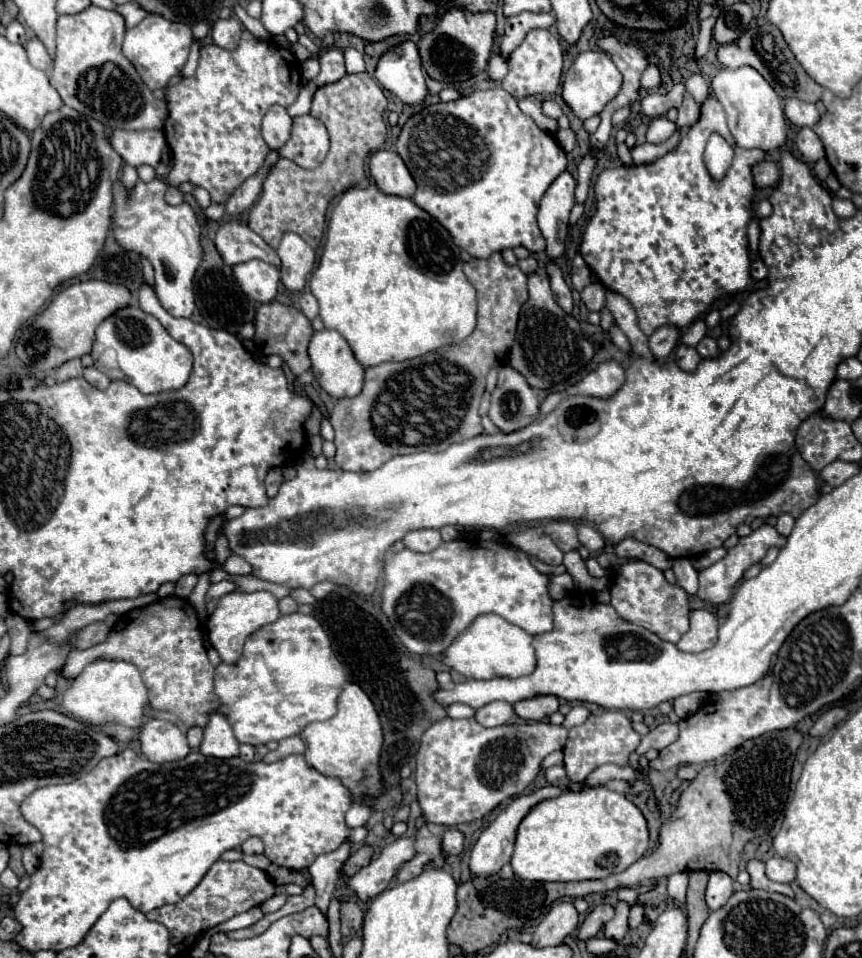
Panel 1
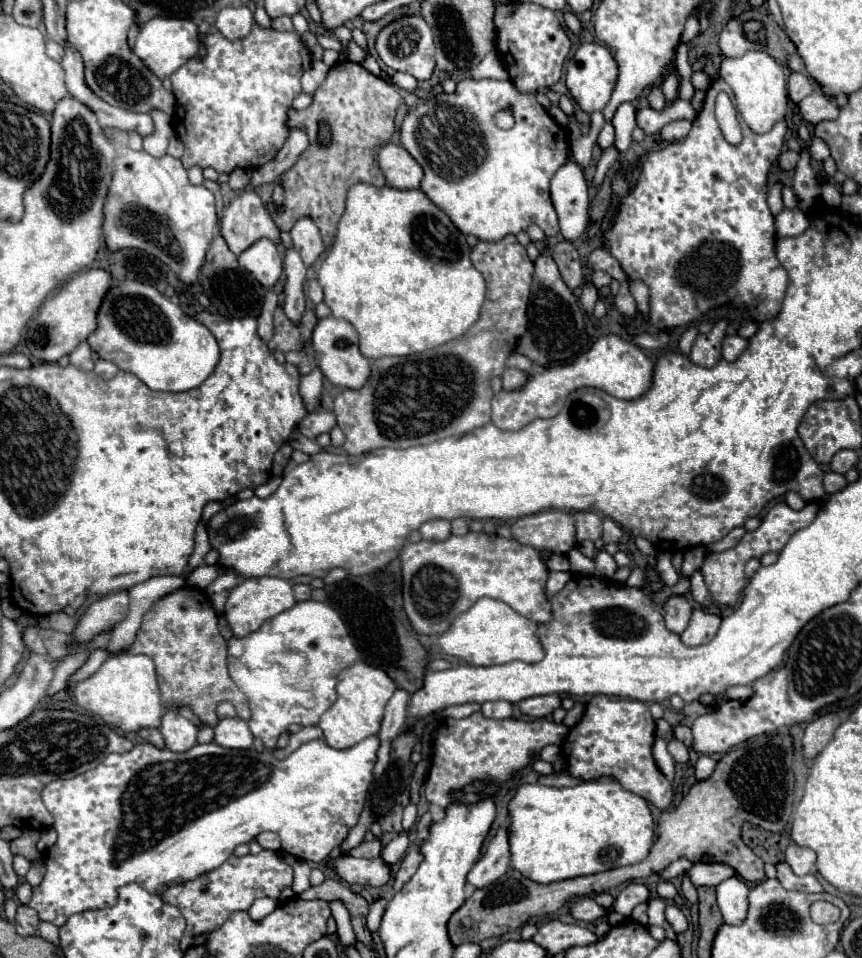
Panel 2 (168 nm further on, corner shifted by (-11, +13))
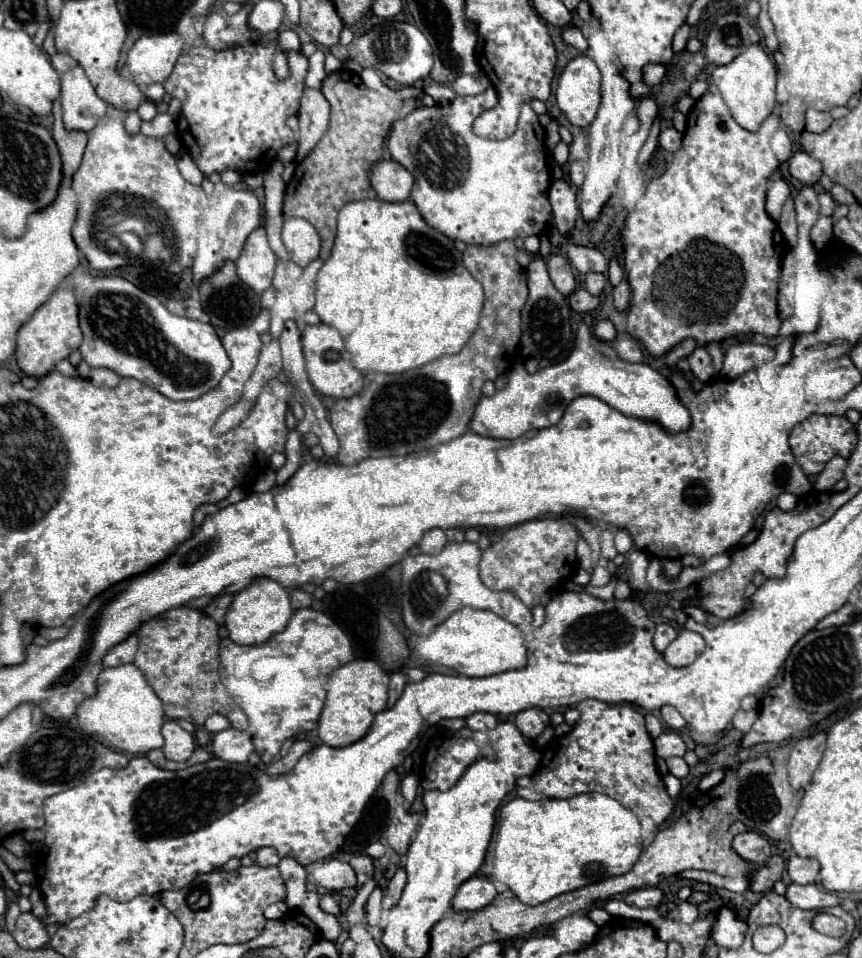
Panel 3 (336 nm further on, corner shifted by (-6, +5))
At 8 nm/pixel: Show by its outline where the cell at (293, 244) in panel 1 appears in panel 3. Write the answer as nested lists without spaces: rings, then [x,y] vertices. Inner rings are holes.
[[[287,219],[281,239],[291,255],[291,261],[295,261],[299,267],[307,267],[319,257],[319,235],[305,219]]]

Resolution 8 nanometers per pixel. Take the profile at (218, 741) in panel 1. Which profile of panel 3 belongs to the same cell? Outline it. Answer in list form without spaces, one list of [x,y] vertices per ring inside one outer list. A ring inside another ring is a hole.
[[[229,727],[213,735],[211,749],[213,749],[213,755],[223,761],[245,763],[253,753],[253,741],[245,731]]]

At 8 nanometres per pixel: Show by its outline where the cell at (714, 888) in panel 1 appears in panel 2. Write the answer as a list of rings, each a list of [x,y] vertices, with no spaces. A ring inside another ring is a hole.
[[[730,877],[722,881],[716,887],[716,891],[718,891],[718,907],[722,911],[724,923],[742,925],[748,913],[748,891],[750,891],[748,885],[738,877]]]

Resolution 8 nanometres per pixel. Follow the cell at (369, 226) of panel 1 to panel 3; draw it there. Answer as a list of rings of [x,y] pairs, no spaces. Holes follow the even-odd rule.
[[[361,199],[343,205],[335,245],[317,273],[315,297],[317,315],[341,333],[353,365],[363,373],[403,373],[441,355],[459,353],[475,331],[483,309],[483,287],[465,269],[453,241],[427,225],[409,199],[401,203]]]

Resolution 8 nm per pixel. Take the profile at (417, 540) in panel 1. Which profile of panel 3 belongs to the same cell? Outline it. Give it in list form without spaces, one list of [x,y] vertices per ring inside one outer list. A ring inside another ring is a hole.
[[[429,529],[429,531],[423,535],[419,547],[421,547],[423,553],[435,555],[435,553],[439,553],[439,551],[445,547],[445,543],[447,543],[447,537],[445,537],[443,529]]]

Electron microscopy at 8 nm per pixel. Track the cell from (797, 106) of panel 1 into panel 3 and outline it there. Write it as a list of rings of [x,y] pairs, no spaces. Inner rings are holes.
[[[807,109],[807,113],[805,113],[805,129],[811,133],[823,133],[831,127],[831,123],[833,123],[833,119],[829,113],[823,113],[817,109]]]

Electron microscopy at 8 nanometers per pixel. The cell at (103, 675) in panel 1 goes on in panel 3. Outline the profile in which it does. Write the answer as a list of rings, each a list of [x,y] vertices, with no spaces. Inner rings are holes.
[[[133,665],[103,669],[97,677],[97,693],[85,699],[77,709],[77,719],[87,735],[97,735],[111,747],[133,755],[145,755],[163,745],[161,725],[165,723],[163,705],[149,687],[143,673]]]

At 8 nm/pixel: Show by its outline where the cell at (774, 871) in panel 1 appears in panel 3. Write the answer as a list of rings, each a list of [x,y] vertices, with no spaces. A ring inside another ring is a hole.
[[[791,855],[787,861],[787,873],[793,883],[799,883],[799,885],[815,883],[819,873],[819,863],[815,859],[803,859],[799,855]]]

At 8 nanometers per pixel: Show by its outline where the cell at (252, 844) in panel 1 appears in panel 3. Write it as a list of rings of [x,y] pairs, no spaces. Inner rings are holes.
[[[261,847],[261,849],[255,853],[255,863],[261,865],[261,867],[277,865],[277,863],[279,863],[279,855],[277,855],[277,851],[271,849],[271,847]]]

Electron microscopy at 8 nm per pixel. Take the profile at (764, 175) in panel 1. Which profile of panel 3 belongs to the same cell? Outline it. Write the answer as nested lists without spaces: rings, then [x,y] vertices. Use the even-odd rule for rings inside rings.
[[[803,149],[795,151],[793,157],[789,159],[789,173],[799,179],[801,183],[807,183],[807,185],[813,185],[819,181],[821,177],[821,163],[811,157],[809,153],[805,153]]]

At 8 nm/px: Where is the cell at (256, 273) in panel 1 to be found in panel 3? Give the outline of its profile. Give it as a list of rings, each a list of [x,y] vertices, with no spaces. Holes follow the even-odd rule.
[[[259,227],[247,237],[247,243],[241,251],[241,263],[239,259],[235,261],[237,275],[255,293],[263,293],[265,289],[271,287],[271,279],[275,273],[275,259],[277,257],[267,243],[265,229]]]

